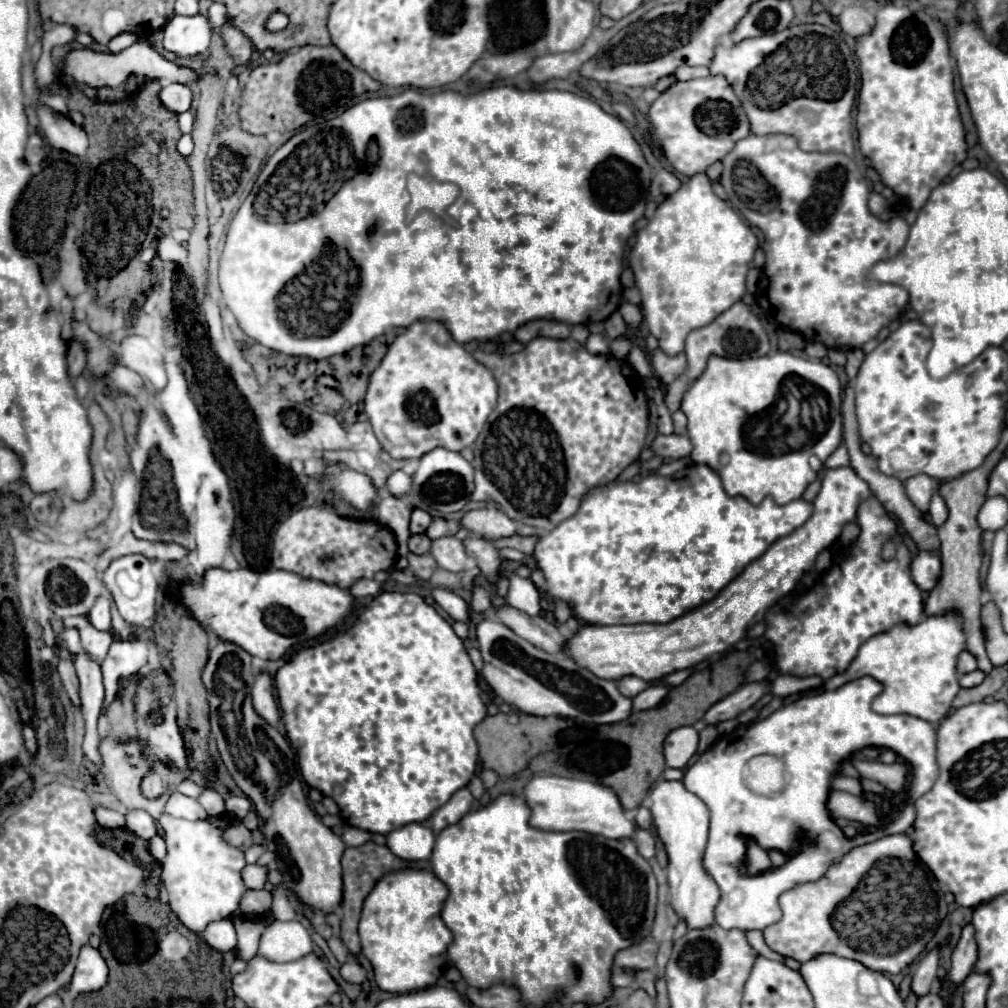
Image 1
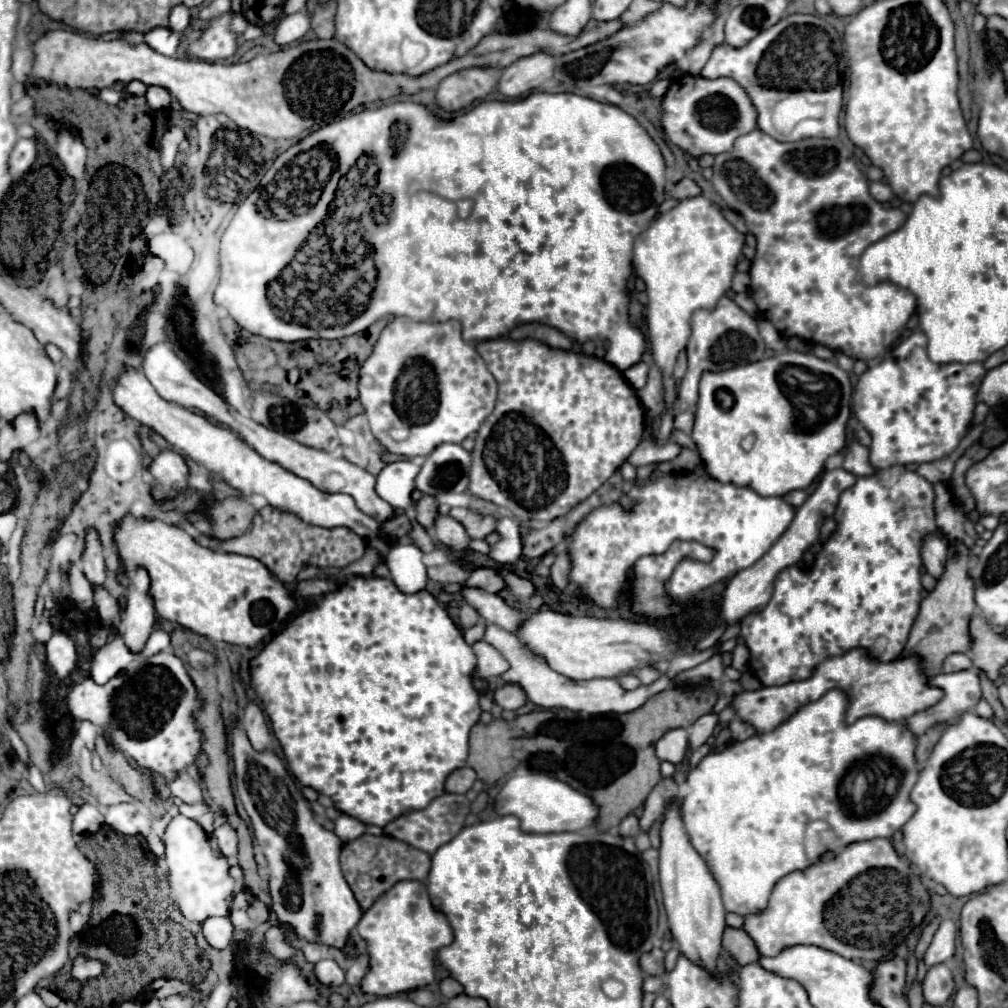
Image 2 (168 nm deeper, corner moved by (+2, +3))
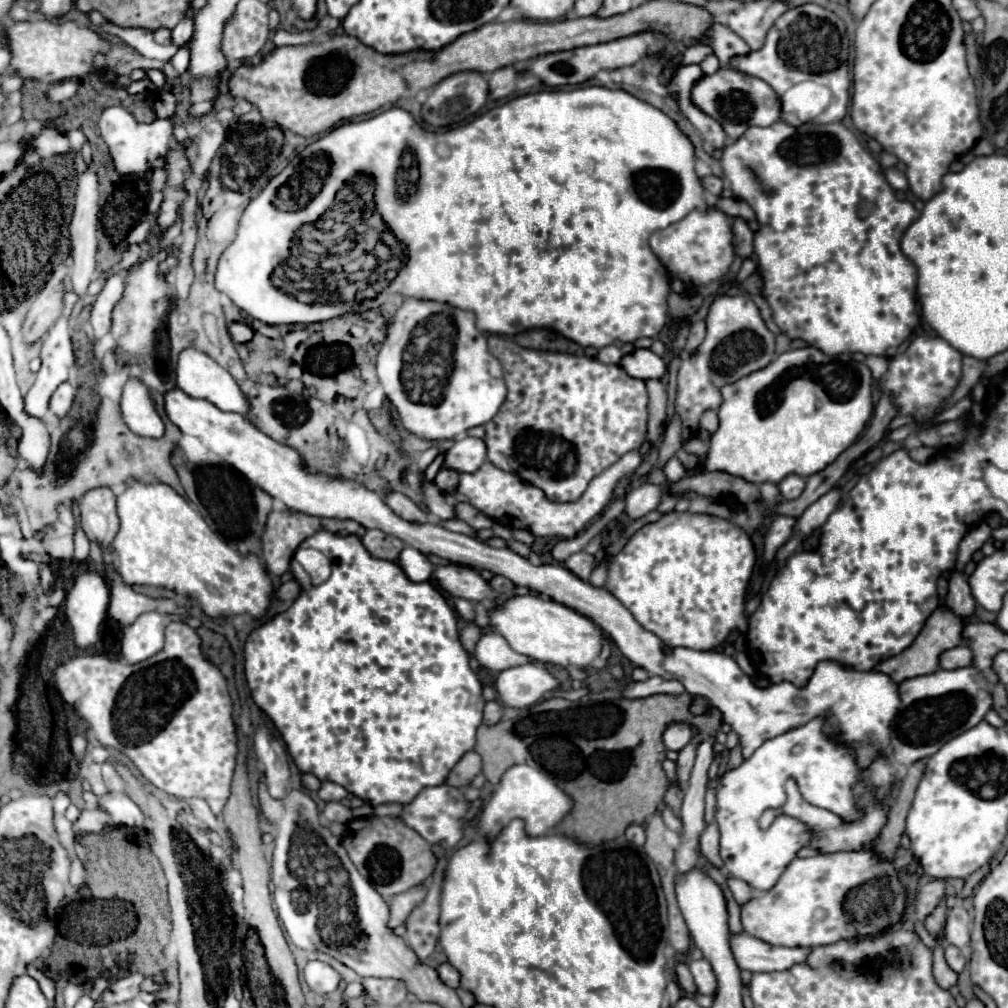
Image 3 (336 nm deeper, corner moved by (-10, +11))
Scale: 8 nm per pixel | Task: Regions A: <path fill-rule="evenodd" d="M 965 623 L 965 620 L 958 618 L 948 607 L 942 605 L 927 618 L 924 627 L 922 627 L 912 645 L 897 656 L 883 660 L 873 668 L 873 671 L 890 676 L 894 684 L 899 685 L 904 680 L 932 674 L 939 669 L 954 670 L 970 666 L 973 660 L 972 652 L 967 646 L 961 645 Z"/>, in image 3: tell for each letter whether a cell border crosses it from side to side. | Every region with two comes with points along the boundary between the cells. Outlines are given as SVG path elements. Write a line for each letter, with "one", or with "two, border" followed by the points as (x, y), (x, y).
A: two, border (960, 645), (958, 644), (946, 649), (939, 656), (938, 663), (940, 668)

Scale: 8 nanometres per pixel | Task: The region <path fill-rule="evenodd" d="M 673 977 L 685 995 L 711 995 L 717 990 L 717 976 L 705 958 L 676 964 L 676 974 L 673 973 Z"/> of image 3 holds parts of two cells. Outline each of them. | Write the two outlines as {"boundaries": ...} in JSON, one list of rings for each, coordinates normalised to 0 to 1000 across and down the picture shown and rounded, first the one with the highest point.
{"boundaries":[[[[686,951],[683,952],[683,957],[694,987],[705,987],[711,982],[711,968],[702,952]]],[[[683,954],[671,956],[671,966],[668,965],[668,969],[672,972],[672,976],[680,987],[690,988],[693,986],[687,965],[684,962]]]]}

